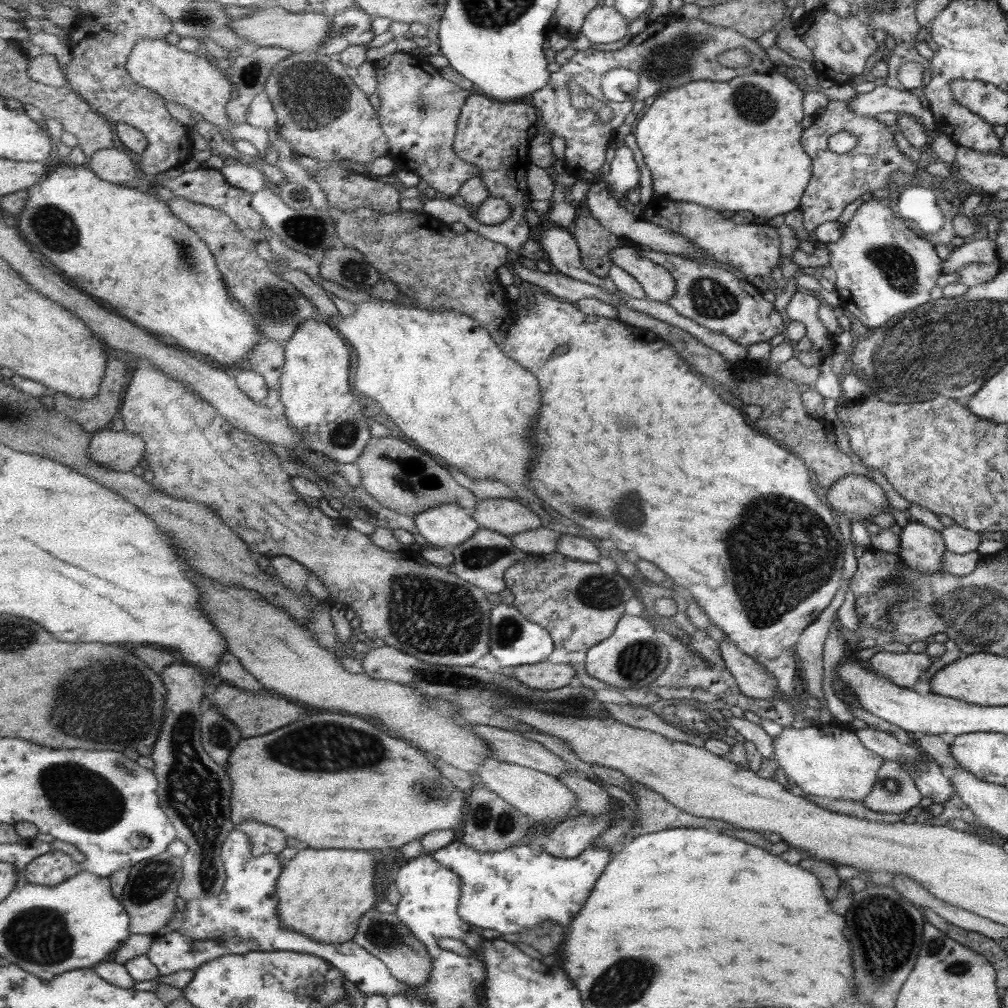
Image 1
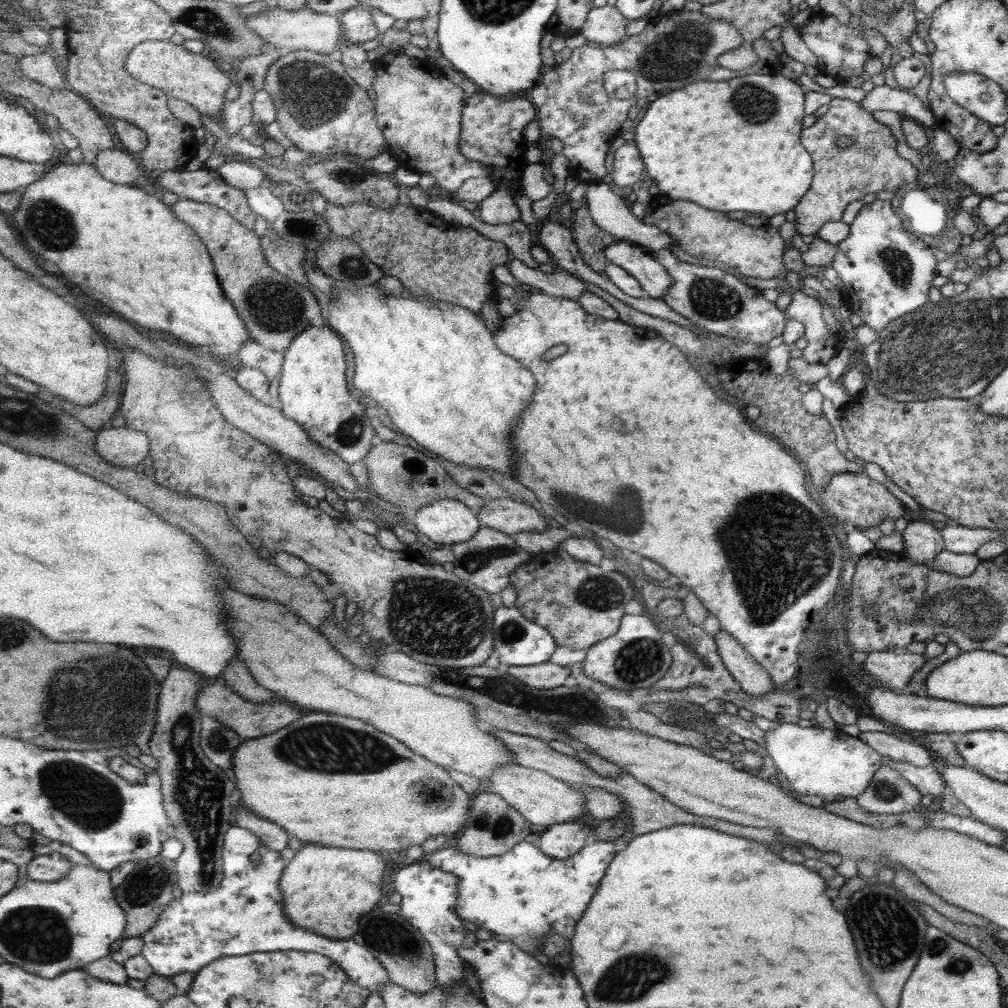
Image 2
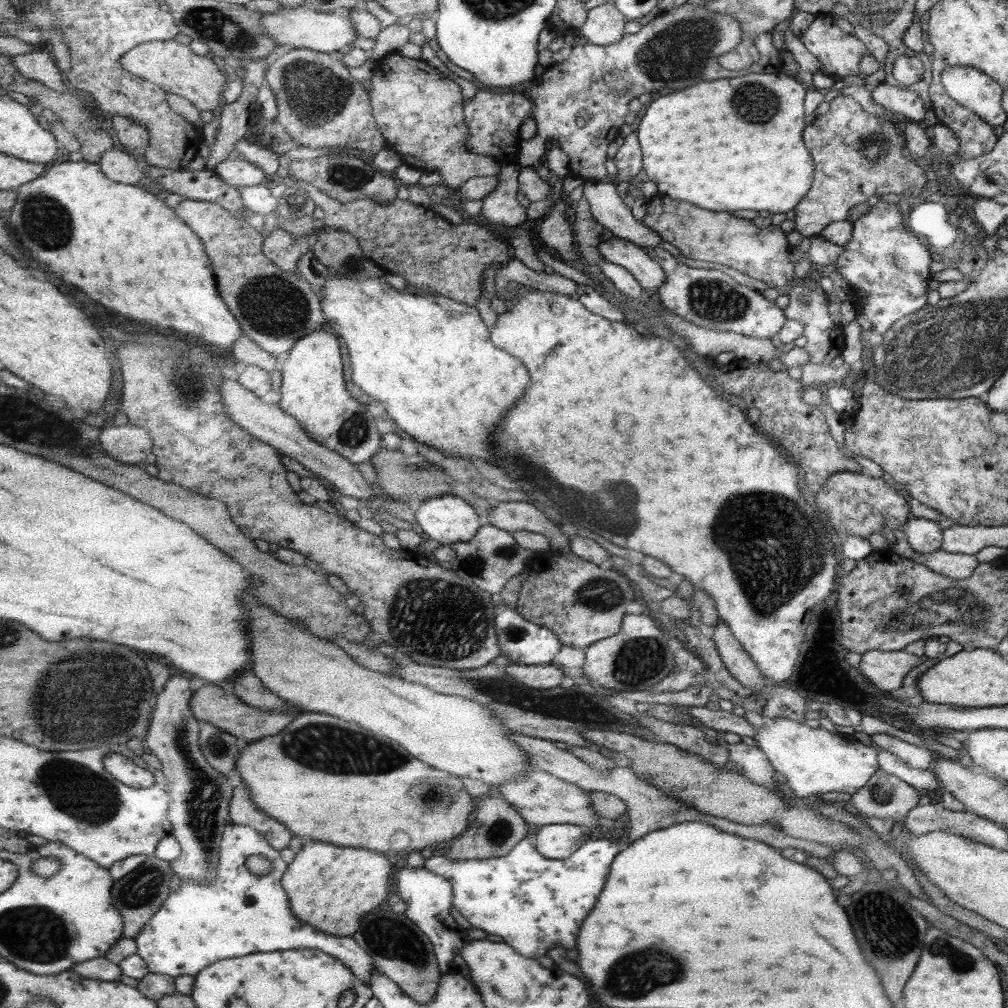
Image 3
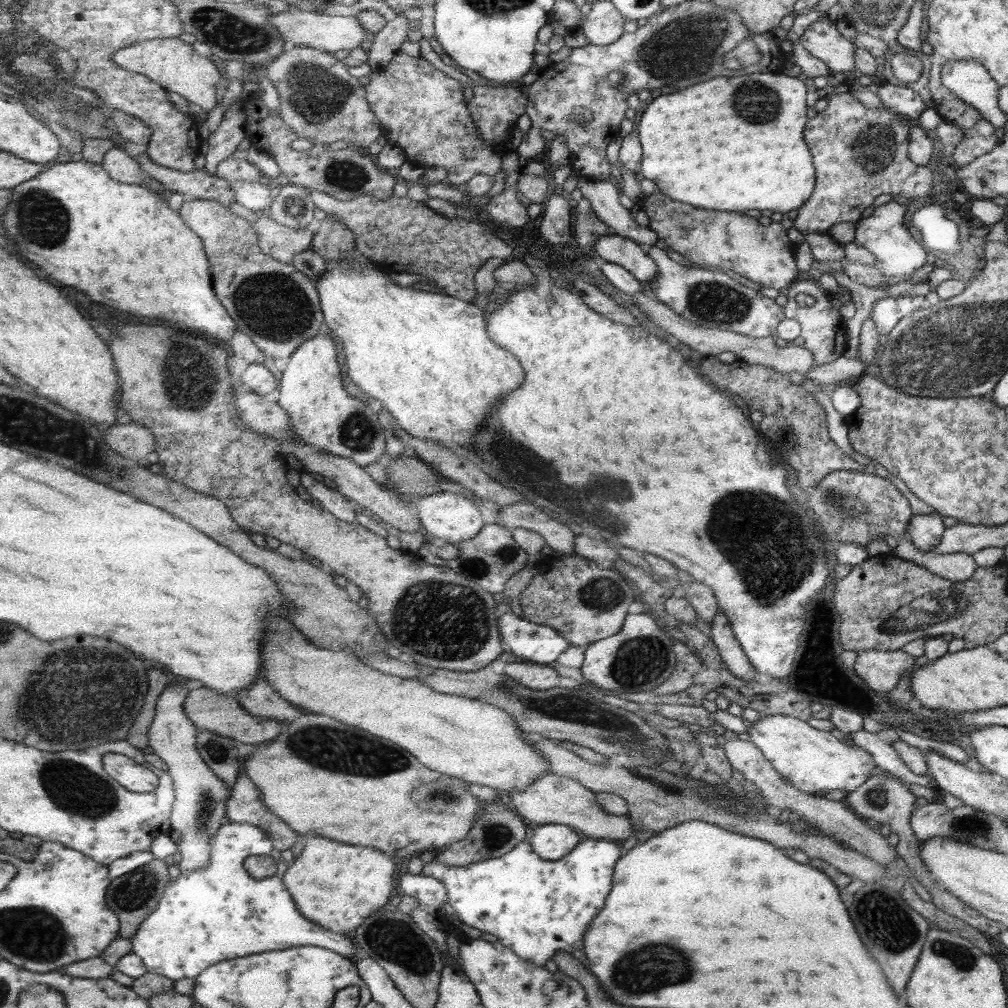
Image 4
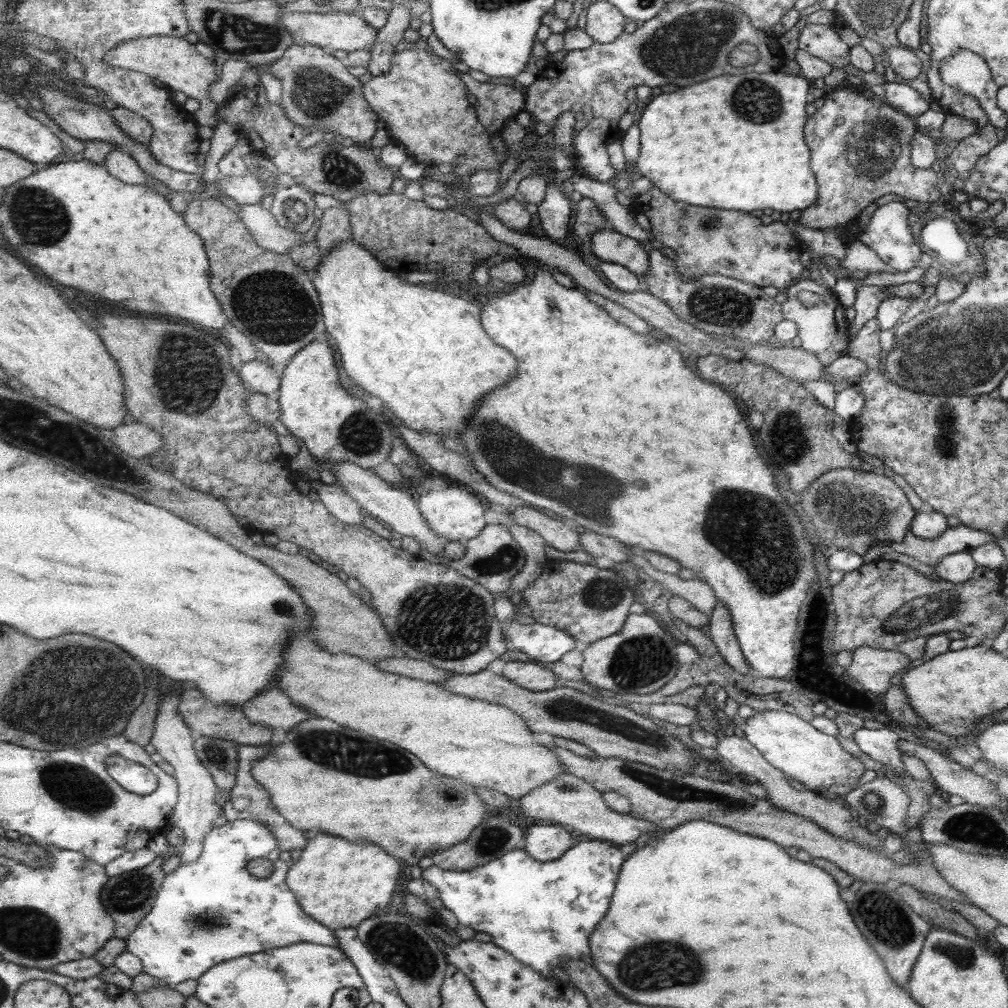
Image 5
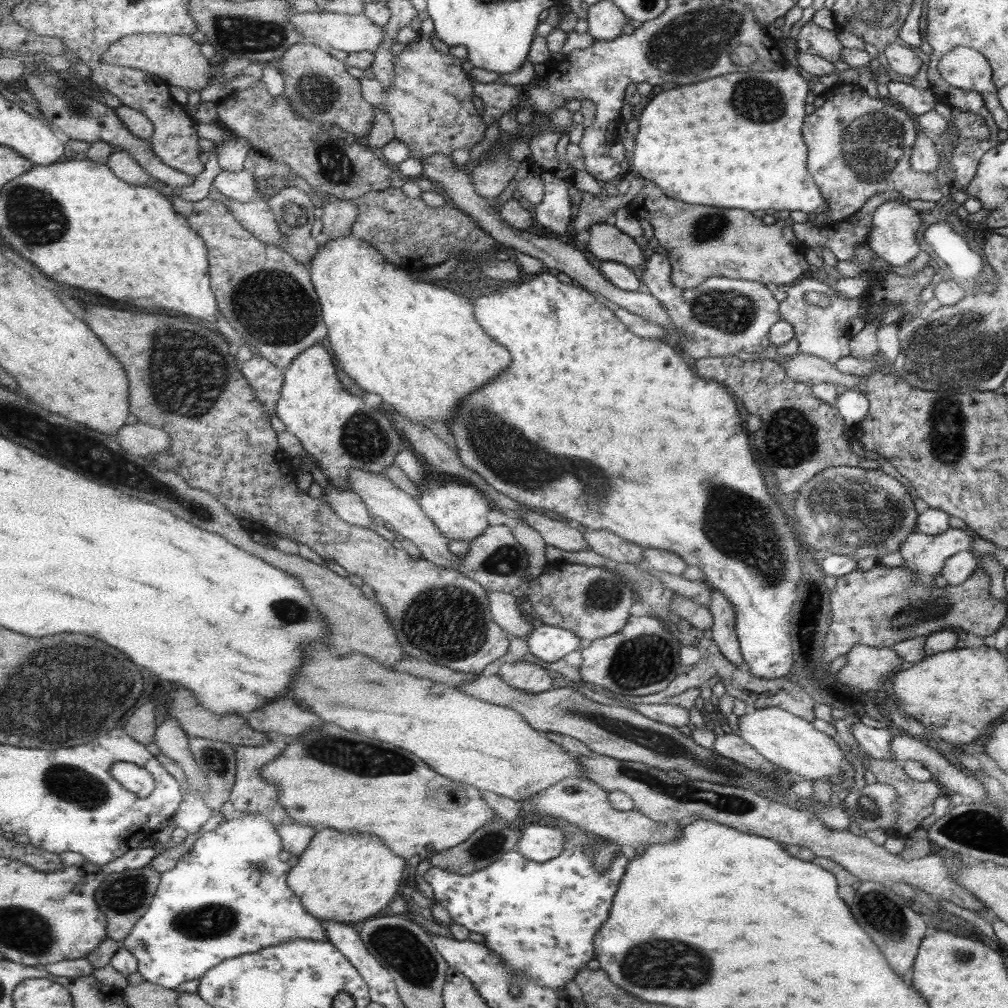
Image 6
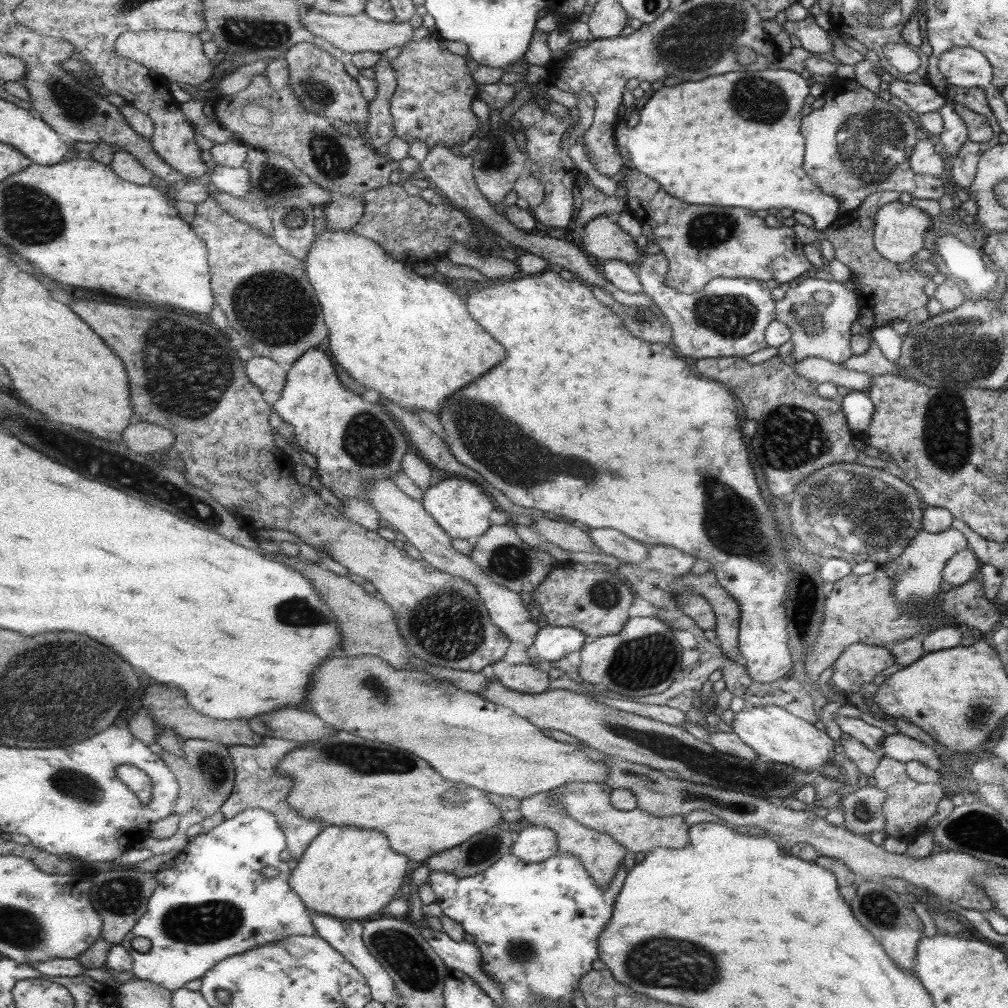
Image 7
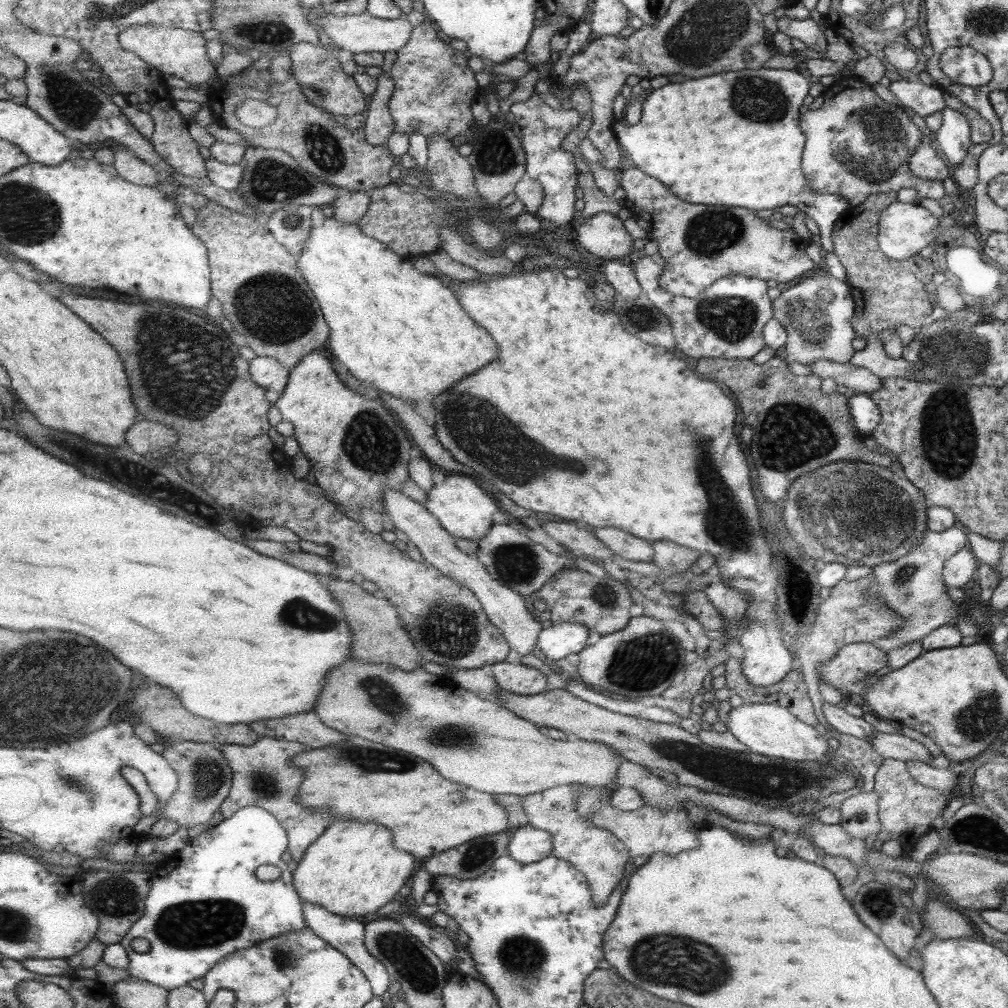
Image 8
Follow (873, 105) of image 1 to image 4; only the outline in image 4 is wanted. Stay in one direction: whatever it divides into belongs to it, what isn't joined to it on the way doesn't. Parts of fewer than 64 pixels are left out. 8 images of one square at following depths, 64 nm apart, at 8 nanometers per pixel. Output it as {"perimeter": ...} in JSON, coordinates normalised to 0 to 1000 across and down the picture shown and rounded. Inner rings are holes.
{"perimeter":[[[874,80],[871,82],[869,94],[880,109],[906,120],[919,108],[914,96],[900,86],[892,86]]]}

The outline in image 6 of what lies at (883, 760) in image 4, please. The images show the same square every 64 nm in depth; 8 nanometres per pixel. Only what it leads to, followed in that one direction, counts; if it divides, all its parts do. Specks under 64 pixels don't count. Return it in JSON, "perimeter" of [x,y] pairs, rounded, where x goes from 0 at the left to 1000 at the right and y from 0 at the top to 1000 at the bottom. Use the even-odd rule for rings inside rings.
{"perimeter":[[[851,715],[843,718],[843,725],[855,746],[868,753],[886,753],[882,742],[886,730],[879,722],[865,722]]]}

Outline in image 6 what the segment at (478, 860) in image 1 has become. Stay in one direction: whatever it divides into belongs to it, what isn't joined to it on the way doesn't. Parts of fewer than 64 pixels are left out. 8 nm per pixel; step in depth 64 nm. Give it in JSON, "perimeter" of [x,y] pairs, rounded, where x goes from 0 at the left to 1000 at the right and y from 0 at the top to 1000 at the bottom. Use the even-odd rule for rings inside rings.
{"perimeter":[[[568,839],[540,856],[525,853],[515,844],[505,844],[477,865],[459,869],[457,866],[445,866],[442,862],[429,860],[421,872],[431,881],[432,895],[445,905],[448,913],[460,919],[483,940],[487,940],[487,944],[497,947],[500,957],[516,970],[516,976],[506,980],[508,988],[518,987],[519,969],[531,973],[536,979],[560,985],[561,976],[569,972],[584,952],[592,950],[590,929],[597,923],[598,915],[604,912],[614,875],[618,875],[625,854],[616,845],[609,851],[608,861],[602,865],[594,865],[588,856],[589,849],[586,846]]]}

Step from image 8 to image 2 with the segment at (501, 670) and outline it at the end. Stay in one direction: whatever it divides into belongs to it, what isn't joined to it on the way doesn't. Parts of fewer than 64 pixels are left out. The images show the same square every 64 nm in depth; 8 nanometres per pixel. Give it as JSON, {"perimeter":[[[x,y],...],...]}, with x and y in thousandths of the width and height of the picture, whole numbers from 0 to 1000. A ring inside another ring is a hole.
{"perimeter":[[[547,656],[525,661],[506,661],[502,666],[519,678],[534,684],[558,682],[566,669],[564,662]]]}

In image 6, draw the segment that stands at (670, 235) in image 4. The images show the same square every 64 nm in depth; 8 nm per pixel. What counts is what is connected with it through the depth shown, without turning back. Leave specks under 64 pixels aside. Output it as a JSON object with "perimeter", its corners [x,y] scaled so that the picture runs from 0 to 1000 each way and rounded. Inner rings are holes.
{"perimeter":[[[642,178],[627,198],[634,207],[634,216],[641,216],[649,226],[651,242],[662,248],[667,262],[666,276],[674,286],[688,287],[699,277],[708,274],[726,276],[727,278],[749,278],[757,282],[770,282],[778,286],[793,276],[793,272],[806,267],[799,259],[799,244],[788,235],[786,226],[778,223],[777,218],[758,222],[753,215],[745,214],[744,209],[731,206],[701,206],[691,202],[682,202],[658,192],[658,188]]]}

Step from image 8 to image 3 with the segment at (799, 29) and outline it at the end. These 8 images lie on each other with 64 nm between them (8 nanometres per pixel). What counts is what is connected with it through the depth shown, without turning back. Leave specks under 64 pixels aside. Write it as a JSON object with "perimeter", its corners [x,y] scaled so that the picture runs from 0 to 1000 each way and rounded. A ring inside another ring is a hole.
{"perimeter":[[[811,14],[797,32],[792,34],[795,44],[815,63],[818,73],[853,74],[852,59],[859,54],[856,43],[846,34],[835,32],[824,14]]]}

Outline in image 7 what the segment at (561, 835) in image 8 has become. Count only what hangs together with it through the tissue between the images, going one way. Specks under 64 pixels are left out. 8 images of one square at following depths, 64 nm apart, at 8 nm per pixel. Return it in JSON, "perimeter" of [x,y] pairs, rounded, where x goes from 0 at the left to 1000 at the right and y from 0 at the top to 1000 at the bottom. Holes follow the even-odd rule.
{"perimeter":[[[548,785],[538,786],[518,794],[518,808],[529,819],[537,819],[549,823],[554,829],[555,844],[572,848],[577,853],[578,861],[590,871],[590,875],[602,883],[606,875],[612,871],[614,861],[618,861],[618,855],[624,847],[620,838],[616,838],[610,831],[602,826],[593,825],[575,817],[563,807],[559,799],[552,796],[552,788]]]}

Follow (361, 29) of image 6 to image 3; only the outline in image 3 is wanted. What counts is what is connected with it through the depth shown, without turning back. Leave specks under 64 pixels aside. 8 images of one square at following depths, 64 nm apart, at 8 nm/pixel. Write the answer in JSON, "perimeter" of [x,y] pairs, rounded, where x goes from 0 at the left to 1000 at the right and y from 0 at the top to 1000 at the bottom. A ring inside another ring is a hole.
{"perimeter":[[[302,5],[296,9],[281,7],[270,13],[262,13],[258,22],[265,34],[277,45],[287,44],[291,49],[306,48],[316,52],[334,52],[338,48],[349,48],[348,42],[354,40],[355,32],[351,21],[335,12],[323,13],[313,11],[309,5]]]}

